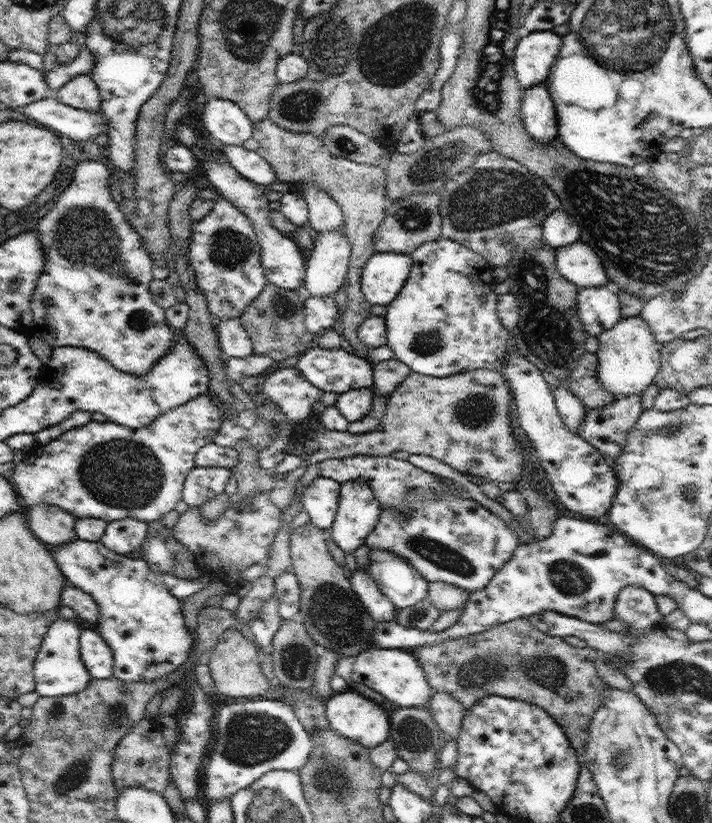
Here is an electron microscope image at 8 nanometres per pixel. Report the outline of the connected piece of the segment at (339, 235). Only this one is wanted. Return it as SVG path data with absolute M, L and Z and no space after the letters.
M340 230L314 237L314 248L307 252L303 284L311 296L333 296L343 286L349 271L350 242Z

